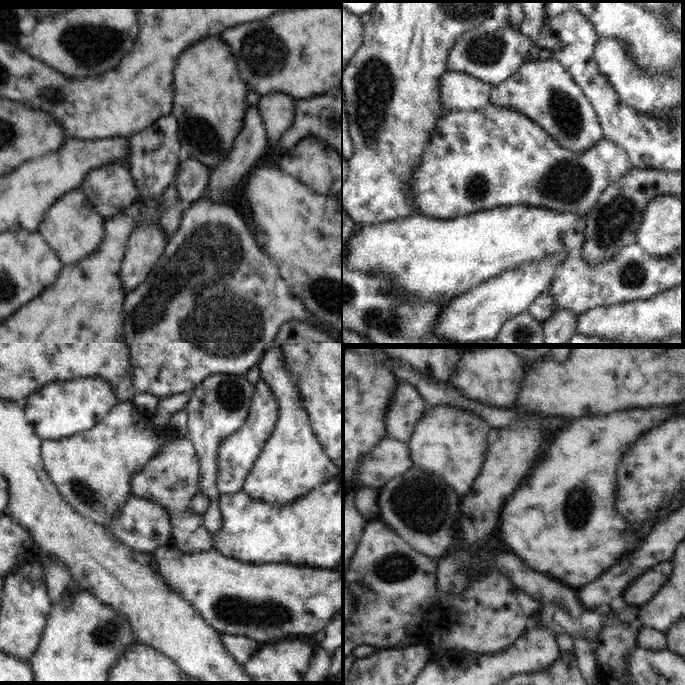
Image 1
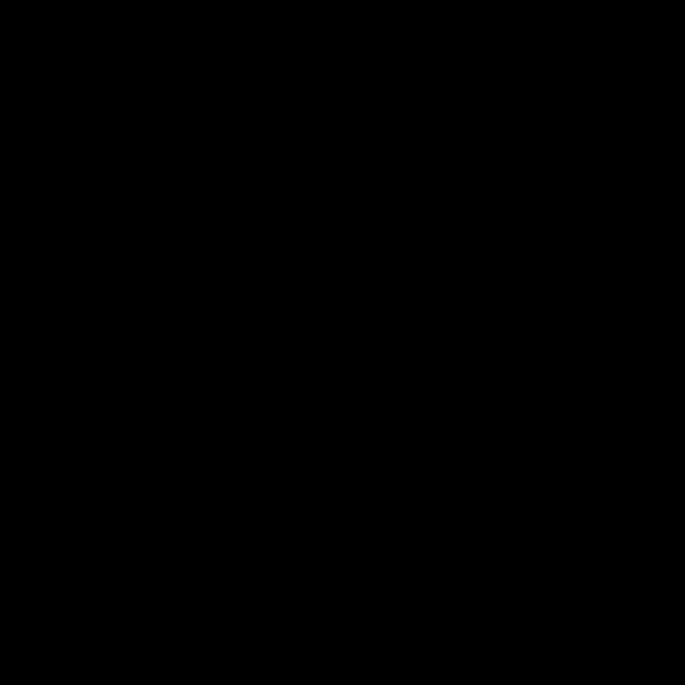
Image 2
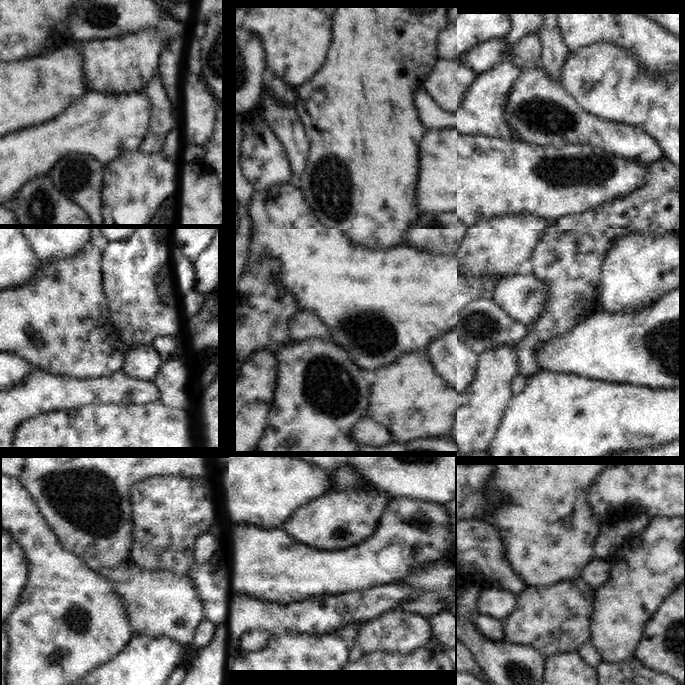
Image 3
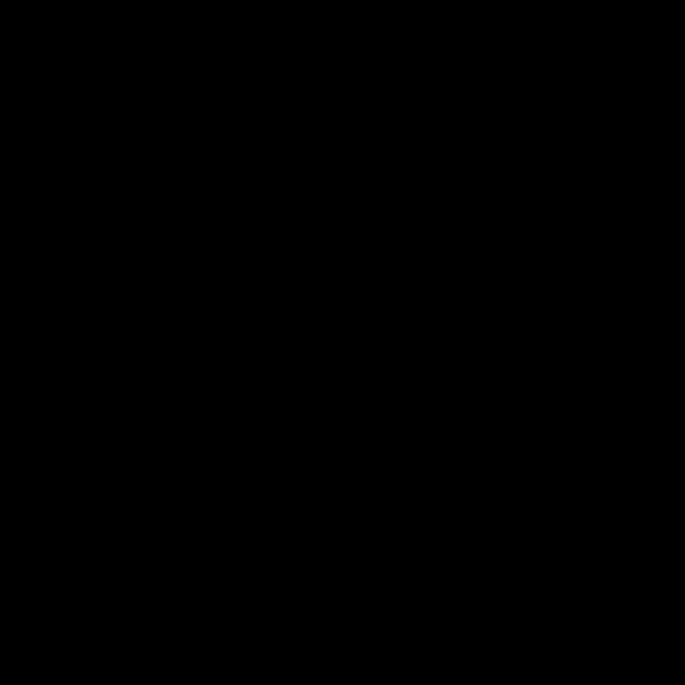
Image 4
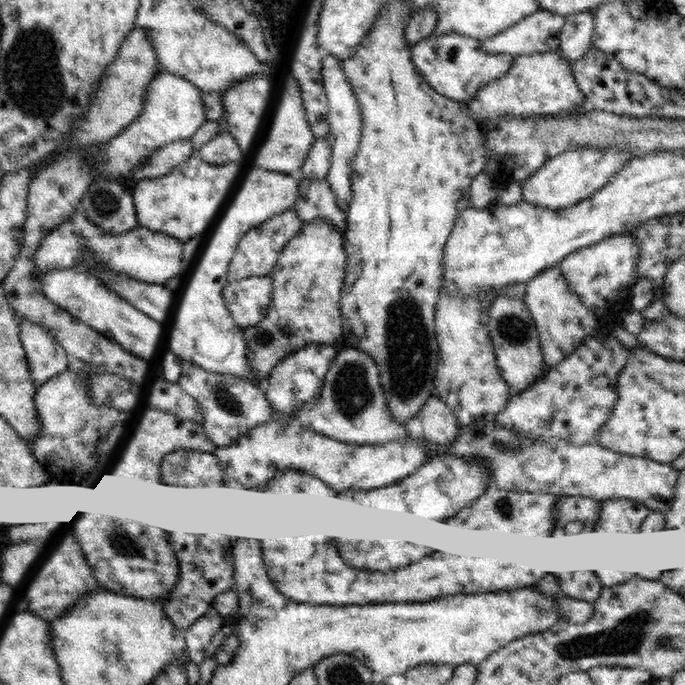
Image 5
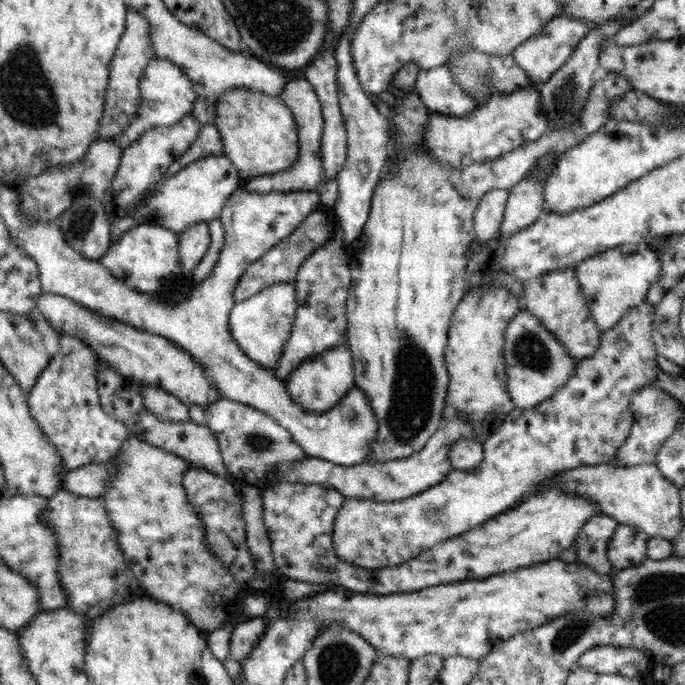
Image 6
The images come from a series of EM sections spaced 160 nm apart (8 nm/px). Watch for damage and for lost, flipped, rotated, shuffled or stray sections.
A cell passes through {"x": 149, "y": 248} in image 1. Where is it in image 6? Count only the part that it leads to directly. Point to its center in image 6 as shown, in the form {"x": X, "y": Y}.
{"x": 196, "y": 194}

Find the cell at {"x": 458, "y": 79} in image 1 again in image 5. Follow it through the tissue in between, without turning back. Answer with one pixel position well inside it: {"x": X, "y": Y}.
{"x": 538, "y": 34}

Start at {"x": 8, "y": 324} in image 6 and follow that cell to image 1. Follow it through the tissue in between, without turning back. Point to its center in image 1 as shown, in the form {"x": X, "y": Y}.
{"x": 61, "y": 409}

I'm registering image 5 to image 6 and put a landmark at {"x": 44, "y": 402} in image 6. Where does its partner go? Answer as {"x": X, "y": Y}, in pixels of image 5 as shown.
{"x": 63, "y": 389}

